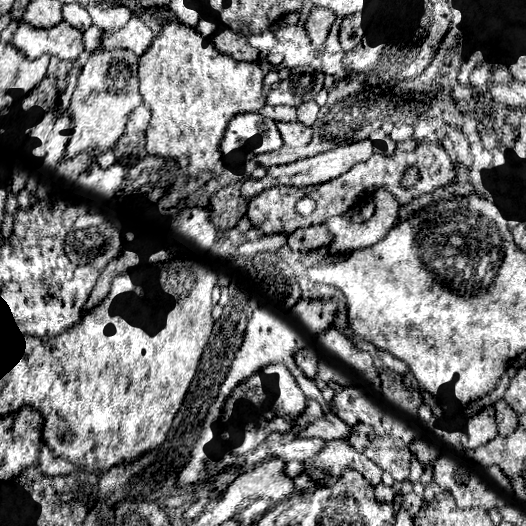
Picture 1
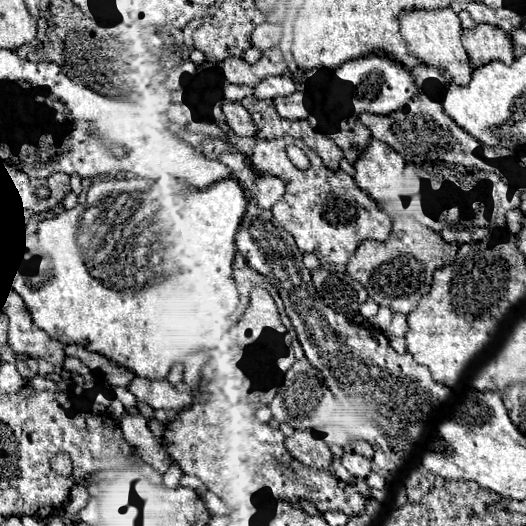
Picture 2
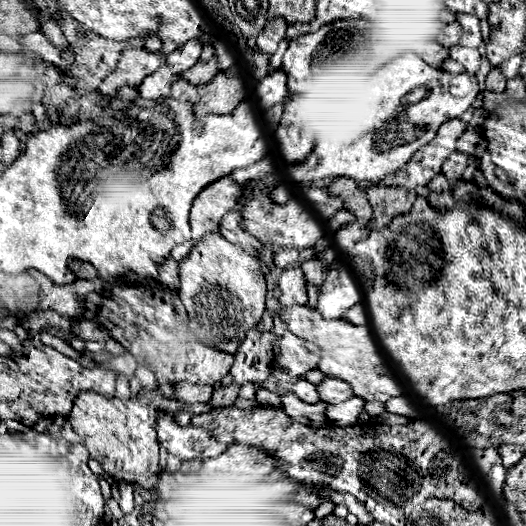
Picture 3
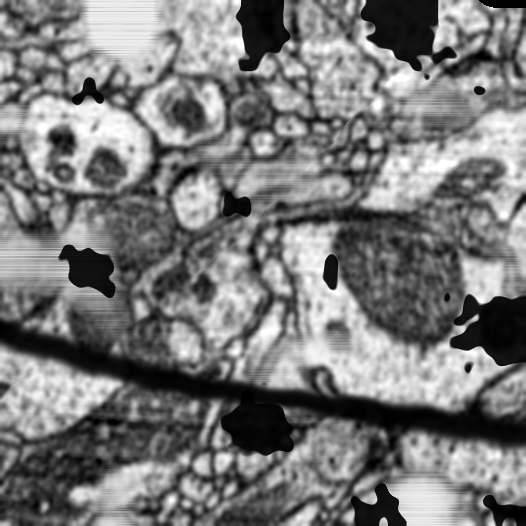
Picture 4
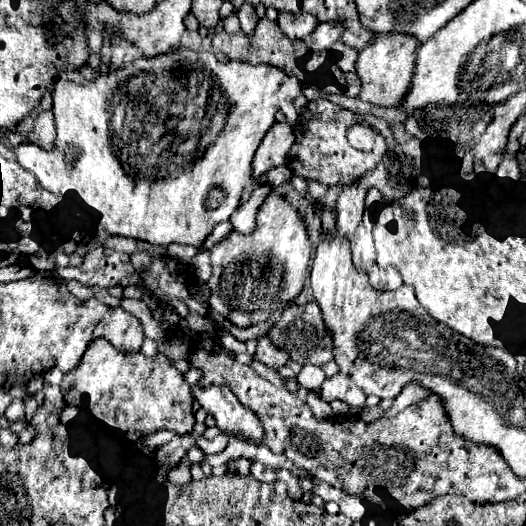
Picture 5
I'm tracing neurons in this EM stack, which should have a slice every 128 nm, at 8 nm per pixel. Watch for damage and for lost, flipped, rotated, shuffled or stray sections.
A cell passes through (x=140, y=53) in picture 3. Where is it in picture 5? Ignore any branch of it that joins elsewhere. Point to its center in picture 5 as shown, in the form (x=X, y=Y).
(x=156, y=33)

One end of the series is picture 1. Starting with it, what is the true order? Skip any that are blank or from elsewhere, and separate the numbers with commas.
1, 2, 4, 5, 3

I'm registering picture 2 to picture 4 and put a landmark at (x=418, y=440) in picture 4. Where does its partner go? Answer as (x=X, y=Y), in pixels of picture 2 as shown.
(x=142, y=443)

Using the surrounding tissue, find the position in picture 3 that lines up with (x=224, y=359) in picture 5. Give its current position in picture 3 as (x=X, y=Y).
(x=195, y=404)

